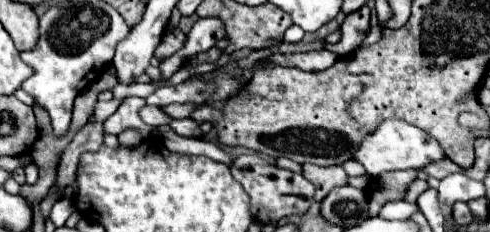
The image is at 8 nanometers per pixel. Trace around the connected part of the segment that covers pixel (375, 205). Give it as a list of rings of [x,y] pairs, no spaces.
[[[417,170],[403,172],[385,172],[373,178],[373,190],[369,192],[369,210],[367,216],[377,216],[381,206],[387,202],[403,200],[409,184],[417,178]]]

